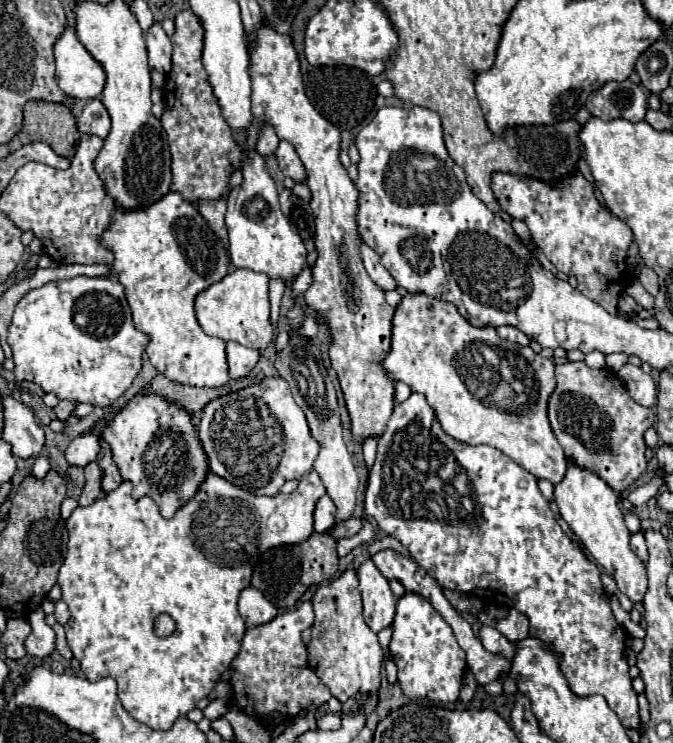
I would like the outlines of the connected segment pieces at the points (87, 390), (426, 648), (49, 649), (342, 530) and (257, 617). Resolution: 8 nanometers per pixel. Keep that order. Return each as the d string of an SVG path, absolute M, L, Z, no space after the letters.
M73 277L67 281L51 281L39 289L31 289L27 295L23 295L15 307L13 317L11 317L7 341L9 341L9 347L13 351L13 361L15 361L13 375L15 375L17 383L31 381L31 383L39 385L45 393L55 393L59 399L69 399L69 401L77 401L77 403L93 403L95 407L105 407L105 405L113 403L117 397L121 397L125 393L125 389L133 383L135 375L141 369L141 355L145 351L145 345L149 343L149 337L133 327L131 309L127 305L123 285L117 279L113 279L113 277Z
M405 593L397 601L389 653L397 665L399 687L409 699L433 703L455 703L459 699L461 683L467 673L465 651L459 647L451 627L421 595Z
M37 607L29 615L29 623L31 623L31 635L25 639L27 655L39 657L39 659L49 657L55 651L55 633L45 623L45 611L41 607Z
M351 517L351 519L347 519L343 525L339 525L337 527L337 537L341 539L341 537L353 537L355 533L359 533L363 529L363 521L361 519L357 519L357 517Z
M245 587L239 597L239 613L247 627L263 625L277 615L277 607L255 587Z

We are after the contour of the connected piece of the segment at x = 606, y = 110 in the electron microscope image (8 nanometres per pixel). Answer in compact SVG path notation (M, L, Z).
M611 81L589 95L587 111L603 121L627 119L639 123L647 113L647 97L643 89L631 81Z

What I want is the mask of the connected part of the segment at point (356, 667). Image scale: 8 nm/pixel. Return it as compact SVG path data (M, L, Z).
M345 571L339 579L323 585L313 595L315 623L311 627L311 641L307 645L309 667L317 677L329 685L333 697L341 703L355 695L379 697L381 691L381 667L385 651L361 615L361 593L355 571Z

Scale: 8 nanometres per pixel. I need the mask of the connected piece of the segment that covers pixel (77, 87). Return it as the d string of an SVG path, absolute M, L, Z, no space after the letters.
M67 27L55 43L55 65L57 85L65 95L73 99L95 99L101 95L105 71L81 45L73 27Z

